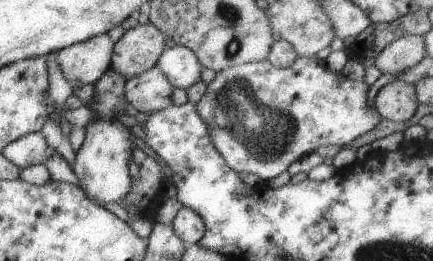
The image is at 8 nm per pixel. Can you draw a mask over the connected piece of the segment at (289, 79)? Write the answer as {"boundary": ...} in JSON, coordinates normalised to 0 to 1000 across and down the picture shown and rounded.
{"boundary":[[[688,215],[658,261],[633,257],[607,226],[497,276],[492,307],[476,322],[473,360],[448,402],[455,444],[480,498],[492,567],[524,636],[540,663],[589,670],[617,705],[732,563],[781,559],[790,571],[859,498],[878,448],[848,402],[848,349],[838,307],[811,307],[785,276],[755,264],[748,234],[730,215]]]}

